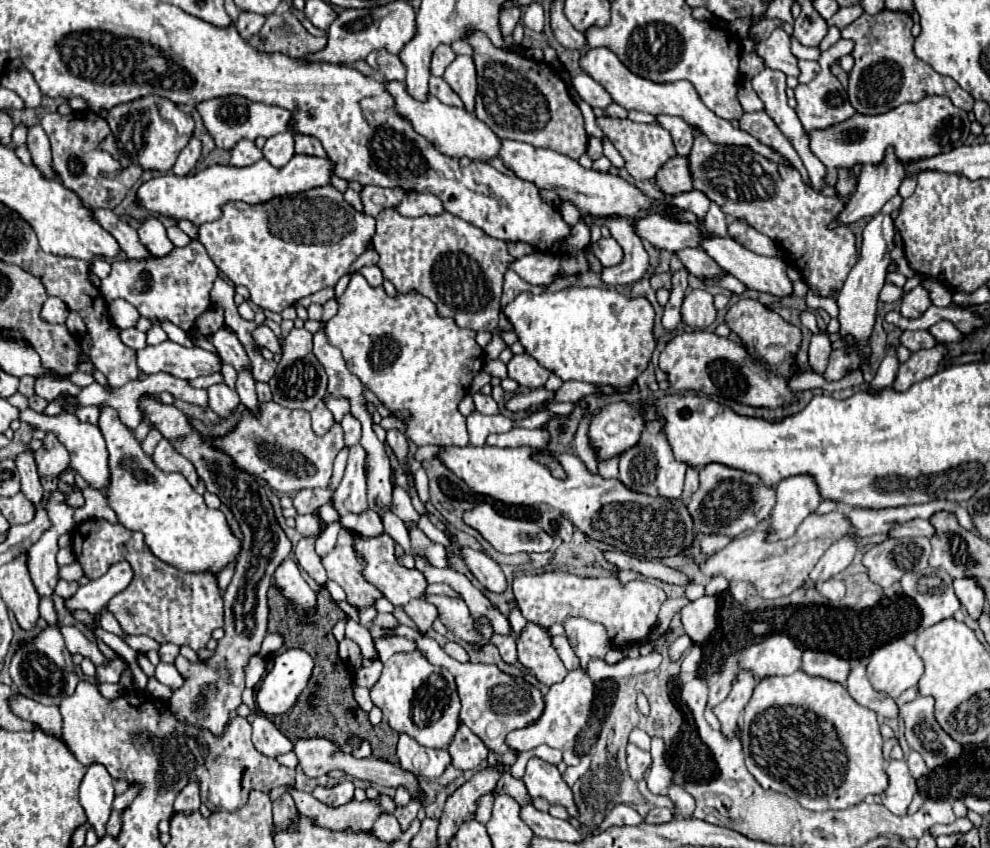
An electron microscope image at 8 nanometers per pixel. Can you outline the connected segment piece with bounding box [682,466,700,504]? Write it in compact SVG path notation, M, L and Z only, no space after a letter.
M688 468L688 472L686 472L686 482L684 482L684 492L682 492L682 500L688 504L690 502L690 498L692 498L692 494L698 490L698 486L700 486L700 482L698 482L698 468Z

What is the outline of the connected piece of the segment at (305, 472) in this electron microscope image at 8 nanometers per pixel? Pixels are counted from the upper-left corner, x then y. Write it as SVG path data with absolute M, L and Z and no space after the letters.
M262 402L258 418L244 412L232 434L212 442L220 450L226 450L242 470L260 476L274 490L292 494L302 488L326 488L330 484L334 458L342 450L342 426L334 424L324 436L318 436L310 428L310 412Z

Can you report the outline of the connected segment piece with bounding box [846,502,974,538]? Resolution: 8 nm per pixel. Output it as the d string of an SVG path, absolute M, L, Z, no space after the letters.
M928 502L918 506L898 506L898 508L882 508L882 510L870 510L870 508L852 508L846 512L846 518L850 520L852 528L858 532L860 538L868 538L874 534L886 534L892 524L908 522L912 518L930 518L930 514L938 510L954 512L958 522L966 530L974 530L974 522L968 516L966 508L962 504L952 502Z

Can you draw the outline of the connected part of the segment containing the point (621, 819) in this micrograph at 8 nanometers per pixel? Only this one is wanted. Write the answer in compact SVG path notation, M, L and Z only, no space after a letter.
M618 804L614 806L614 810L610 810L610 814L606 816L606 820L592 832L602 832L606 830L606 826L638 826L642 822L642 816L628 804Z

